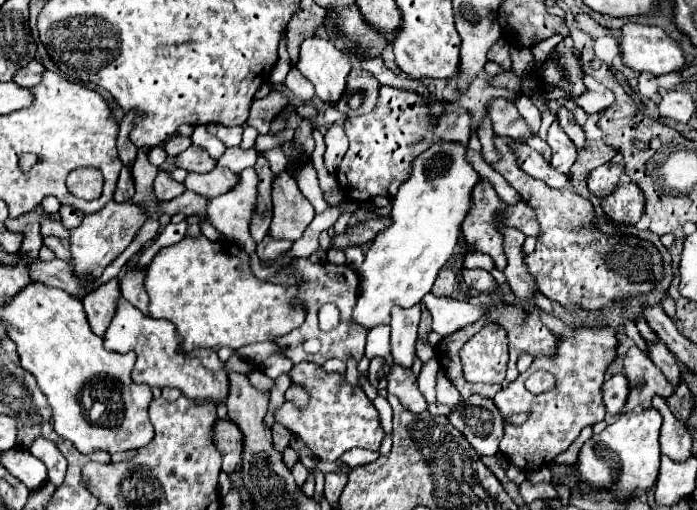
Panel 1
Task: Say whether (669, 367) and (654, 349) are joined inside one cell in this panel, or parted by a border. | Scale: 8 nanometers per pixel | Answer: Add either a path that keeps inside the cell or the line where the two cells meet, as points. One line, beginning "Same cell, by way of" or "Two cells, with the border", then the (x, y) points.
Same cell, by way of (658, 361)

